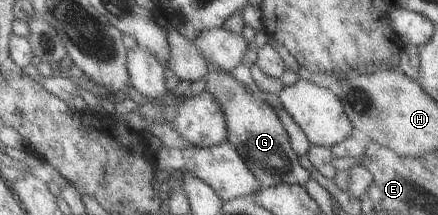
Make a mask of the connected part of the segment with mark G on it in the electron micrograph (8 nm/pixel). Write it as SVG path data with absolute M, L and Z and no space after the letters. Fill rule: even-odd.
M210 69L204 77L204 91L216 99L224 121L226 121L226 143L232 145L244 166L259 182L259 187L270 187L280 183L303 185L310 178L310 173L299 163L294 151L290 148L288 137L276 111L264 101L258 100L242 83L236 81L230 72L218 73Z

